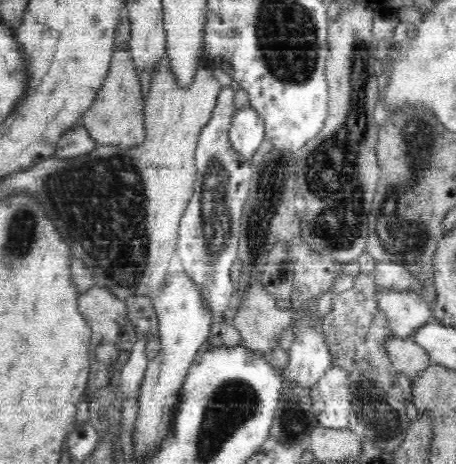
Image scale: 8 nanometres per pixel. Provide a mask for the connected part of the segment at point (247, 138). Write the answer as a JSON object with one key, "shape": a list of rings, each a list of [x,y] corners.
{"shape":[[[251,105],[238,109],[230,124],[228,133],[232,147],[250,163],[265,139],[264,126],[263,119]]]}

